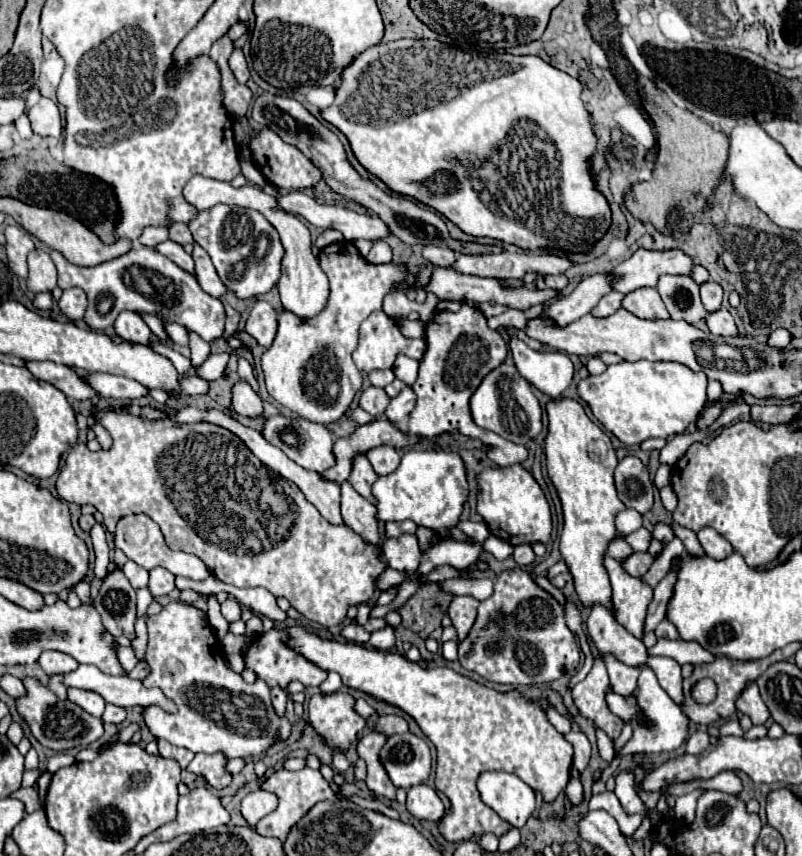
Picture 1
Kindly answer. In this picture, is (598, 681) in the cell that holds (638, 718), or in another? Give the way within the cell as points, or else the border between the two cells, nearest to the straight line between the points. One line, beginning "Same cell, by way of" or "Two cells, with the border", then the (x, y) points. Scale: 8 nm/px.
Two cells, with the border (611, 688), (607, 691), (607, 693), (605, 693), (607, 705), (609, 706), (611, 713), (619, 717), (621, 721), (624, 721), (624, 723)

